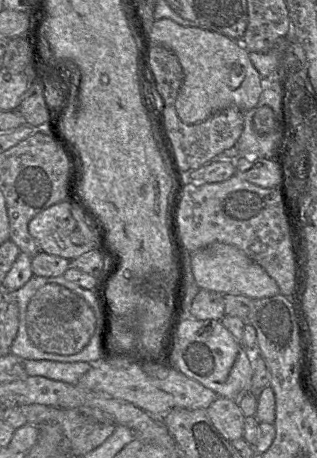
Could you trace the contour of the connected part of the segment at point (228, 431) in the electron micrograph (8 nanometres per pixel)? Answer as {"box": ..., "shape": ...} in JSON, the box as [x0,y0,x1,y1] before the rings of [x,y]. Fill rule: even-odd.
{"box":[206,396,245,442],"shape":[[[218,396],[206,411],[212,424],[227,440],[232,442],[243,437],[245,416],[238,400]]]}

